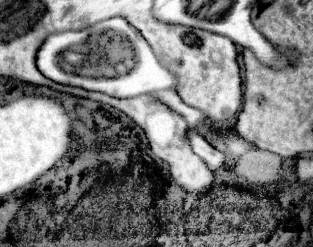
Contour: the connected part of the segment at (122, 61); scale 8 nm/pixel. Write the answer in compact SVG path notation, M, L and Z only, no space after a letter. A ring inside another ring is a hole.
M110 18L80 32L58 32L48 36L48 42L38 52L36 64L46 78L58 84L80 86L86 90L100 90L116 98L134 98L158 90L178 92L178 76L156 60L152 48L142 38L142 34L136 28L132 28L124 18ZM128 48L132 52L132 62L128 62L126 56Z

